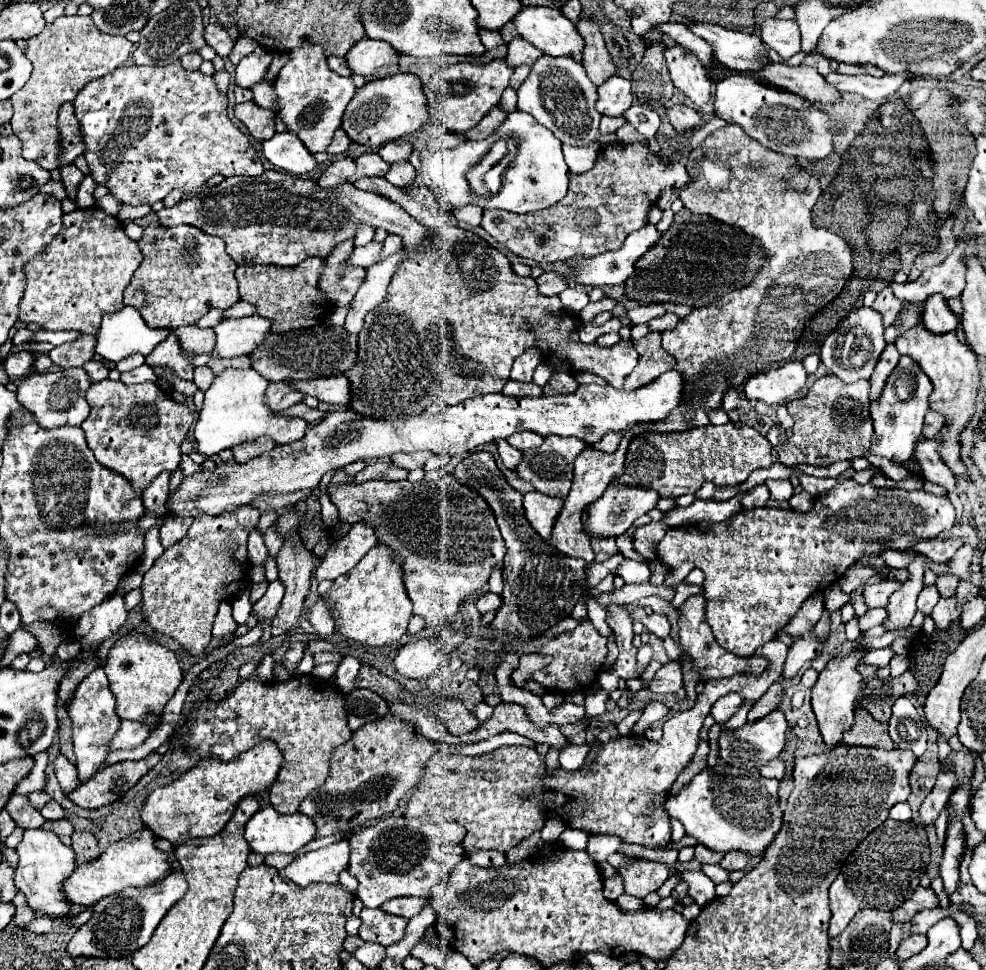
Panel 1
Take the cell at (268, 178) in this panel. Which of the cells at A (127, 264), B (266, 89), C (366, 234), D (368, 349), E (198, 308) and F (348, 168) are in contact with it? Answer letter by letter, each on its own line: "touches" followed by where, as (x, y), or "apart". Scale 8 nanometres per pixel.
A: apart
B: apart
C: touches (360, 224)
D: touches (398, 204)
E: touches (224, 246)
F: touches (331, 188)

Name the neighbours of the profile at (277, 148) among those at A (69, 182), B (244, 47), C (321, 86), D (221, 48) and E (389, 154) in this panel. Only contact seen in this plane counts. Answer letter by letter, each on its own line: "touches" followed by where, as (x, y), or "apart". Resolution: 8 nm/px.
A: apart
B: apart
C: touches (301, 141)
D: apart
E: apart

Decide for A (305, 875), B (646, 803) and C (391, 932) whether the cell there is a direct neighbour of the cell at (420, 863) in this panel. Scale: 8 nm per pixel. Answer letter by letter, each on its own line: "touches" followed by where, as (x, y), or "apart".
A: touches (349, 851)
B: touches (444, 822)
C: touches (372, 907)

